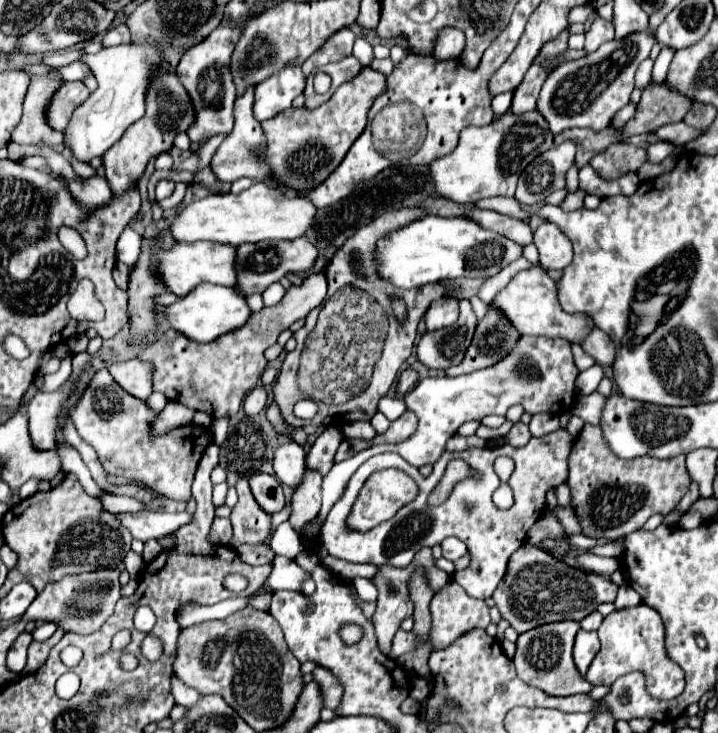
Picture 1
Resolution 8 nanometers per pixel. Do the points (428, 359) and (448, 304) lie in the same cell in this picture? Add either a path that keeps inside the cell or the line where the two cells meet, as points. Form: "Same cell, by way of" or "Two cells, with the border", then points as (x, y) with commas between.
Two cells, with the border (426, 331), (439, 330), (439, 328), (446, 328), (455, 324), (455, 322), (457, 322), (460, 316), (460, 301)

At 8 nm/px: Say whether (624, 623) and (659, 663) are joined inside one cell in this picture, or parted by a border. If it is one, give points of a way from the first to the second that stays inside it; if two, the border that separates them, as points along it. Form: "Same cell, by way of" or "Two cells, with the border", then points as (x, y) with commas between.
Same cell, by way of (635, 653)

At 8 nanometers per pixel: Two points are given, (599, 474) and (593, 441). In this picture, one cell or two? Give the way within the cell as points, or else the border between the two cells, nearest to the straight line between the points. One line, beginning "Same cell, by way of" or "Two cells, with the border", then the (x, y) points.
Same cell, by way of (600, 465)

